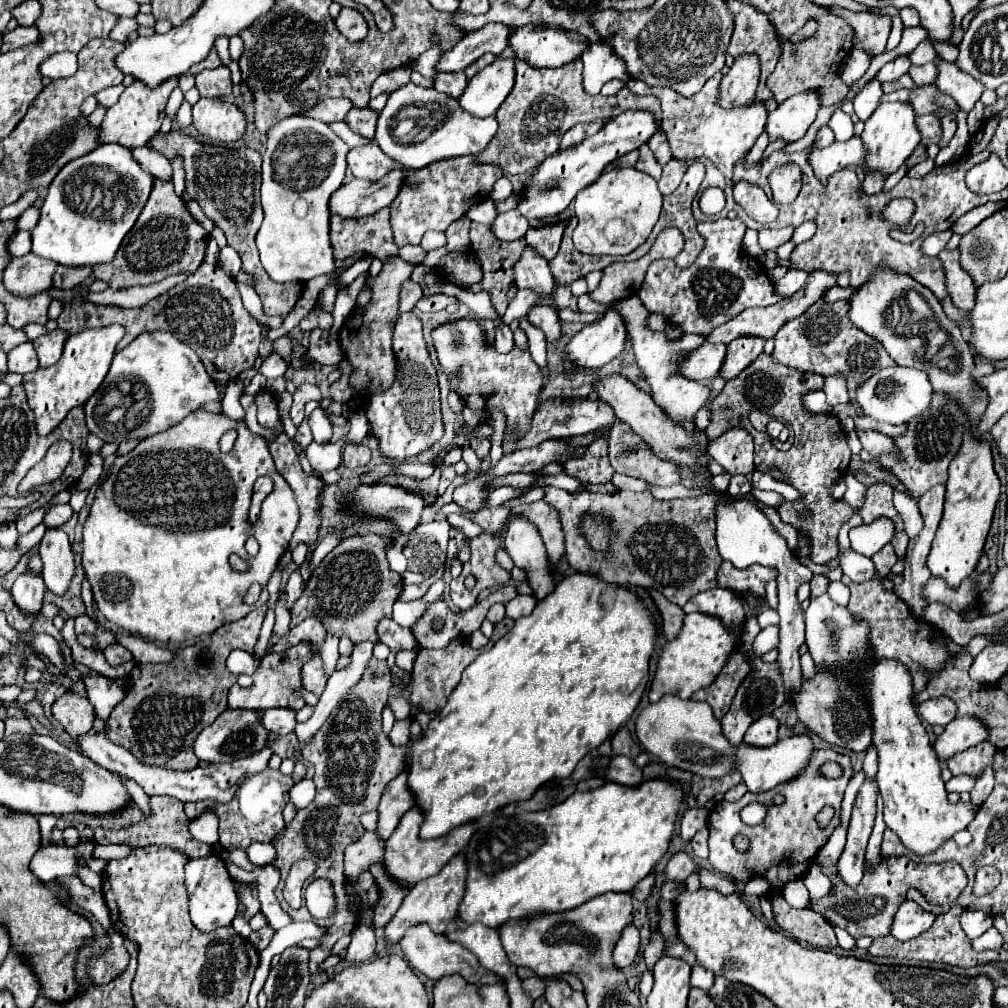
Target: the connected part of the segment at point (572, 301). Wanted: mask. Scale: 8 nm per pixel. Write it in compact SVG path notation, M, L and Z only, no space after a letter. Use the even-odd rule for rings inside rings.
M559 286L554 289L548 298L548 301L552 301L558 309L564 309L566 307L571 308L575 312L579 312L577 306L577 297L571 293L569 286Z

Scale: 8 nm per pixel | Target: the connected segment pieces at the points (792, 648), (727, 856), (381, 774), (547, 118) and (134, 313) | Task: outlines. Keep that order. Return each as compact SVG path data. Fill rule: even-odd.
M740 501L736 503L734 507L732 505L720 505L716 509L716 541L718 541L718 551L720 551L720 557L724 561L730 561L734 567L738 569L746 569L754 563L758 565L768 565L768 567L776 567L778 569L778 593L780 593L780 601L778 601L778 615L780 615L780 643L778 643L778 663L782 667L782 673L784 673L784 685L786 685L786 691L788 691L788 699L792 695L794 689L800 687L800 677L802 677L802 671L800 671L800 653L798 653L798 647L804 643L804 613L800 609L800 603L796 599L796 589L802 585L802 583L808 583L812 579L812 571L804 565L800 565L794 557L794 553L786 547L786 541L774 531L774 527L770 525L770 521L766 519L766 515L746 503L746 501Z
M820 749L818 753L812 755L804 775L800 775L798 779L778 785L772 791L766 793L746 793L742 799L738 801L718 801L708 817L708 829L710 829L710 863L718 873L724 873L736 881L748 881L752 877L764 877L770 885L770 897L778 897L780 889L786 887L790 881L796 881L798 877L802 877L808 869L812 859L816 857L816 853L822 849L822 845L828 841L828 837L832 835L832 831L840 825L840 805L842 805L842 797L844 797L844 789L848 785L848 781L852 779L852 763L848 755L836 753L832 749ZM826 761L836 761L844 767L844 775L840 779L828 779L820 773L820 767ZM782 795L784 803L776 805L774 797ZM760 801L766 805L768 813L764 817L764 821L756 827L746 825L740 819L740 811L748 805ZM824 805L832 805L836 809L832 823L826 829L818 829L816 823L816 815ZM742 833L750 839L750 847L748 851L738 851L734 847L734 837Z
M372 658L360 683L330 713L326 723L314 735L312 743L304 747L302 751L304 759L308 759L316 767L316 775L314 775L316 799L306 809L296 813L284 837L274 843L276 847L274 865L282 873L282 879L288 877L292 861L312 859L316 865L316 873L312 875L312 879L326 877L332 881L334 891L336 891L338 905L332 917L318 921L308 913L306 905L302 905L300 909L292 913L294 921L314 921L328 929L328 935L322 939L320 947L314 949L310 955L310 971L314 975L324 973L320 965L328 959L334 943L340 937L350 935L358 923L360 907L354 905L356 897L346 893L346 875L344 875L344 863L342 863L344 849L364 833L360 815L378 809L384 787L406 769L404 765L406 747L392 747L388 737L380 729L382 709L384 705L388 705L388 699L394 695L400 695L400 693L398 693L398 687L394 687L391 670L386 667L386 660L380 661Z
M516 59L516 83L512 93L496 111L500 129L488 147L478 155L480 163L496 163L504 173L532 173L540 161L546 161L558 151L562 135L576 123L590 123L596 119L612 119L628 109L648 109L660 113L660 99L652 95L634 95L630 89L620 89L612 97L588 95L582 87L582 61L576 59L558 69L532 67Z
M202 263L184 283L174 285L170 291L158 295L144 307L124 309L116 305L96 305L86 299L88 287L78 287L76 291L78 297L70 303L64 303L64 309L58 317L58 327L68 331L70 335L80 333L88 327L120 323L128 329L128 333L116 348L116 351L120 351L128 343L132 343L140 333L170 331L176 333L178 339L188 343L200 355L200 361L204 363L208 375L216 383L224 383L222 379L234 379L236 373L246 371L246 367L254 367L260 343L260 325L244 309L234 277L226 275L224 269L218 265ZM228 371L232 371L234 375L228 377Z

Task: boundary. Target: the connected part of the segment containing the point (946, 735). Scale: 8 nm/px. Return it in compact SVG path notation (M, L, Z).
M962 717L962 719L954 719L944 729L944 733L936 737L934 751L938 753L938 759L946 763L948 757L954 757L964 749L974 747L984 739L988 739L988 729L974 717Z

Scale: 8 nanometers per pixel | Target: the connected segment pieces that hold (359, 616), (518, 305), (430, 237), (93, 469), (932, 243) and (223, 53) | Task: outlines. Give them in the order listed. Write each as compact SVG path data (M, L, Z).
M386 535L352 537L332 549L332 553L328 553L312 571L306 589L290 610L290 629L308 617L320 617L330 635L346 635L352 643L360 643L366 639L378 641L376 627L384 617L392 617L392 605L396 603L404 587L402 577L398 573L392 573L386 551Z
M520 289L518 295L514 297L514 301L508 305L504 317L502 317L504 323L510 323L510 321L516 319L516 317L526 317L528 309L530 309L534 303L540 303L538 295L534 291L530 291L530 289Z
M427 231L420 243L420 246L426 251L438 249L446 244L446 236L444 232Z
M92 453L90 461L88 461L88 465L86 465L86 469L84 469L82 477L80 477L80 481L76 483L76 489L78 491L80 489L90 489L100 479L100 475L102 475L102 457L98 453Z
M948 229L948 231L942 231L942 233L930 235L930 237L924 239L924 243L922 243L922 251L924 251L926 255L938 255L938 253L946 247L946 243L948 243L950 237L952 237L952 231L950 231L950 229Z
M219 37L215 41L214 47L216 48L218 55L222 61L222 64L227 66L231 61L230 53L229 53L229 39L227 37Z

